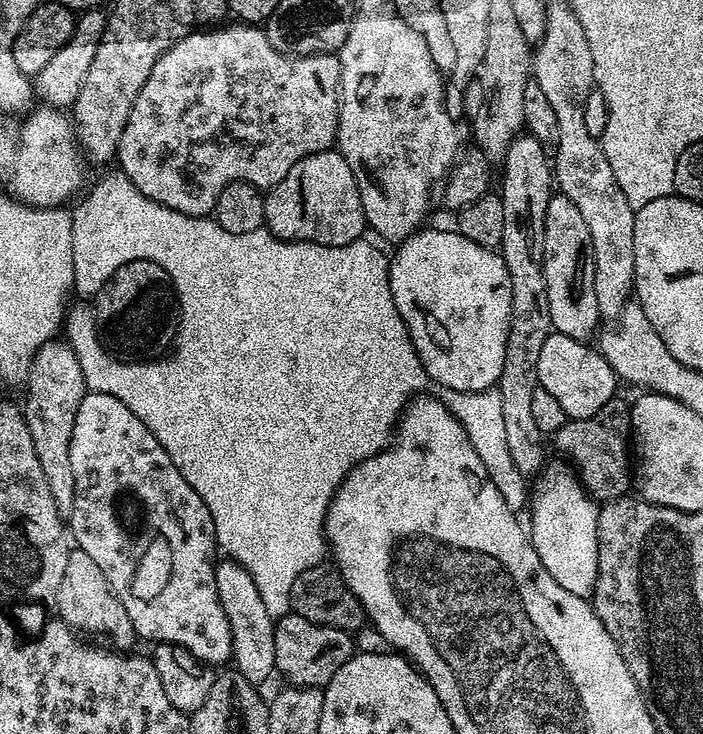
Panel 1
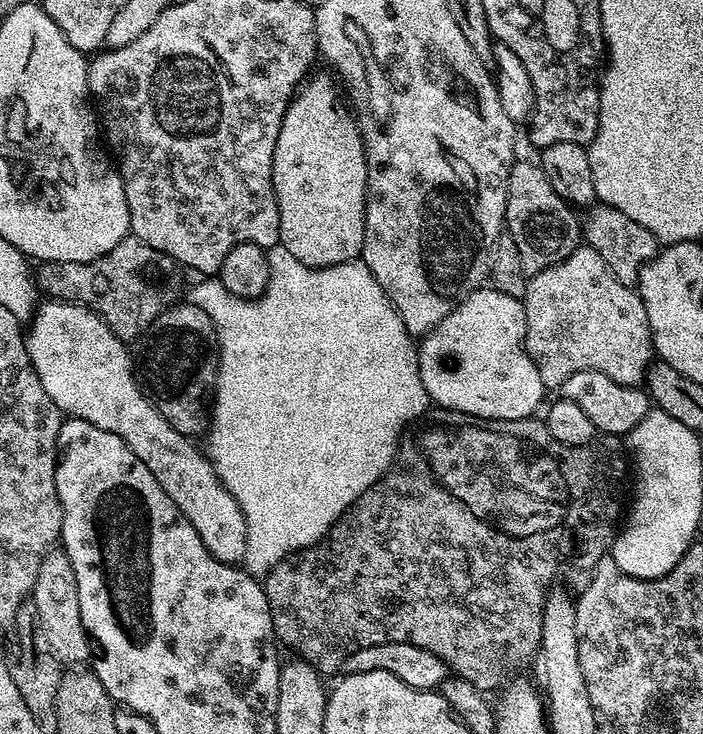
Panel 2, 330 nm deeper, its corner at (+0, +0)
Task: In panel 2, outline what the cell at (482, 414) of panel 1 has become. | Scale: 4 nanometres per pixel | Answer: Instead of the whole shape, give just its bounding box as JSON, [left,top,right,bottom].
[186,246,430,578]

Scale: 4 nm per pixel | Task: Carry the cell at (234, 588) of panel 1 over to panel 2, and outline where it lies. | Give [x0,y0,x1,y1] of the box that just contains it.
[26,299,246,565]

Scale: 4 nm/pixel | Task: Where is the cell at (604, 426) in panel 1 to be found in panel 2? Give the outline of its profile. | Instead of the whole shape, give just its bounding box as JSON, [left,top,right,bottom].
[263,406,630,694]

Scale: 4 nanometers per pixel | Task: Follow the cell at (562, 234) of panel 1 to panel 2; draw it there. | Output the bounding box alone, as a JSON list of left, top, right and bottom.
[504,159,582,276]

